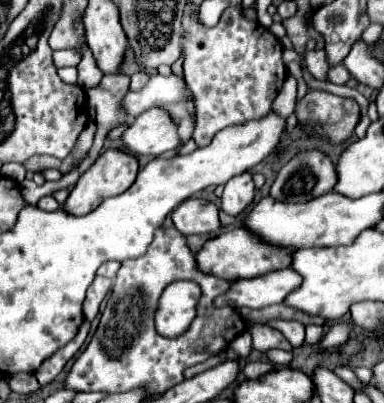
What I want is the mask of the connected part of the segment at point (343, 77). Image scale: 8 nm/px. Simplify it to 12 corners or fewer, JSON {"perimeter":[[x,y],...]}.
{"perimeter":[[345,66],[329,70],[329,80],[347,84],[351,74]]}

